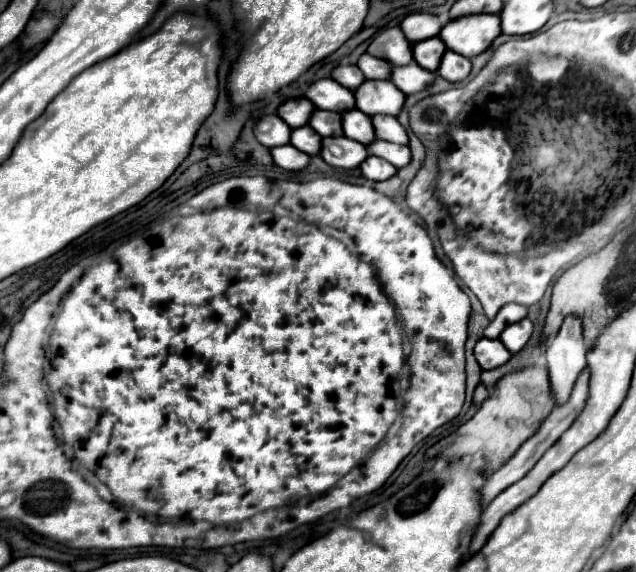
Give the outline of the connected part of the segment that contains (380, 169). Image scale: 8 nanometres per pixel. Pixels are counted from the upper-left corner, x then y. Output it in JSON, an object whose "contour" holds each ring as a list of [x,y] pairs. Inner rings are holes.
{"contour":[[[370,155],[366,161],[360,163],[360,171],[370,181],[384,181],[384,179],[390,179],[396,173],[396,167],[388,161],[380,159],[380,157]]]}

